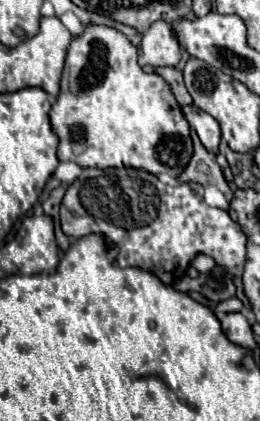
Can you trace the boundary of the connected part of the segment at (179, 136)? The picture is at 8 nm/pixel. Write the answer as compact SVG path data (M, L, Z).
M88 23L84 31L70 41L66 67L60 83L60 95L50 109L50 123L60 139L58 159L74 161L80 167L136 167L154 175L168 173L178 177L192 157L192 139L188 121L182 115L168 83L158 73L146 73L136 63L138 49L114 27Z

